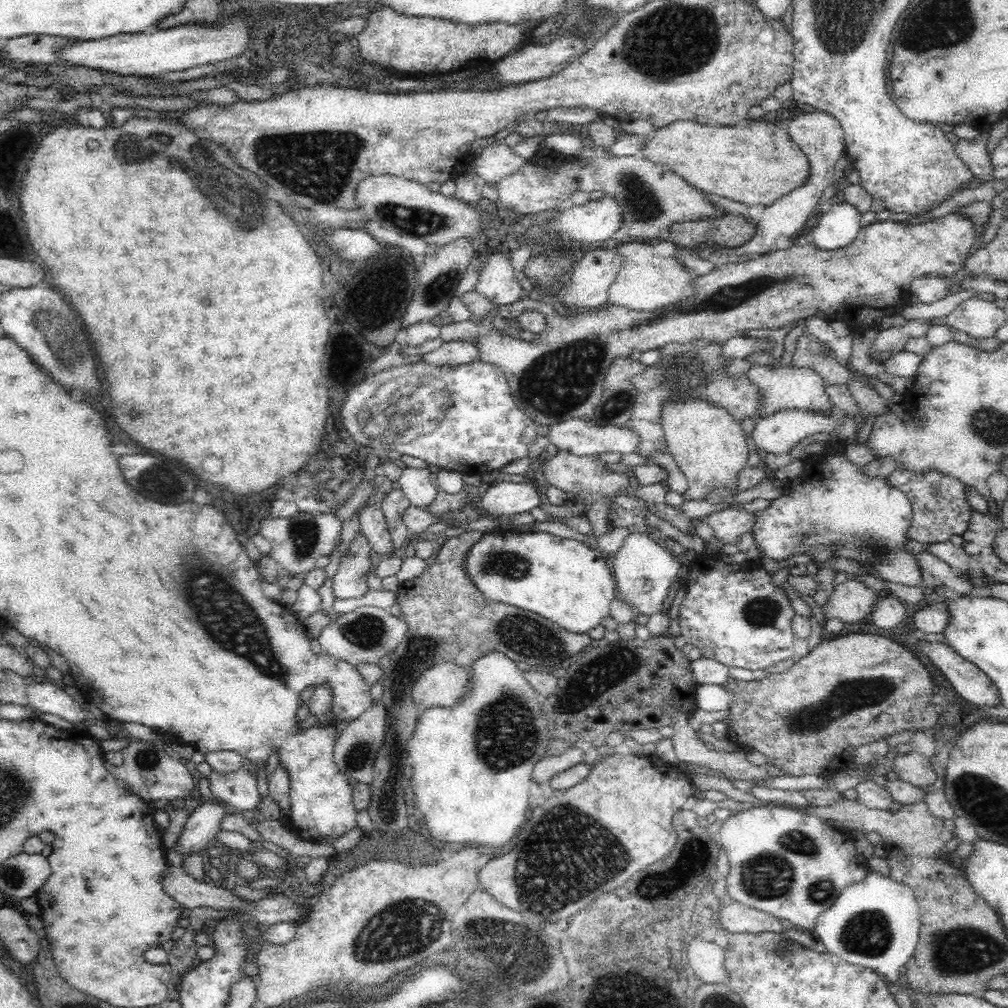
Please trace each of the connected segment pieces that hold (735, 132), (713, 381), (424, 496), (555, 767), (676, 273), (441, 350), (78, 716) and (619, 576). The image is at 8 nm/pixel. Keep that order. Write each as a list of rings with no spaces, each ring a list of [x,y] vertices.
[[[766,118],[752,121],[746,128],[738,129],[732,125],[704,125],[692,120],[678,120],[651,132],[640,155],[645,160],[657,162],[676,173],[691,188],[698,188],[700,192],[724,197],[746,206],[770,206],[782,196],[802,187],[809,178],[809,161],[805,153],[791,140],[784,125],[775,124]]]
[[[691,340],[682,344],[668,343],[661,347],[664,360],[661,365],[645,367],[642,373],[633,378],[636,397],[629,418],[630,429],[639,435],[636,457],[650,462],[648,456],[658,451],[668,451],[664,441],[664,430],[661,425],[661,411],[666,402],[684,402],[686,399],[702,399],[703,402],[724,408],[741,423],[746,418],[757,417],[760,411],[760,389],[748,376],[730,379],[724,375],[726,358],[720,356],[718,343],[705,340]]]
[[[406,467],[403,469],[399,483],[412,505],[425,508],[432,504],[438,490],[436,483],[430,480],[430,468]]]
[[[574,747],[562,752],[562,754],[547,754],[540,762],[537,762],[533,768],[532,781],[539,786],[545,785],[553,776],[556,776],[556,774],[560,774],[560,772],[568,770],[570,766],[582,762],[583,755],[582,750],[578,750],[578,748]]]
[[[623,242],[622,245],[614,248],[614,251],[617,251],[620,259],[623,260],[623,268],[609,286],[608,304],[626,307],[633,311],[655,311],[665,309],[679,301],[685,301],[687,297],[695,294],[696,277],[692,276],[686,266],[682,266],[674,255],[662,258],[655,253],[653,245],[649,242]]]
[[[466,341],[445,342],[438,349],[420,356],[422,363],[457,367],[479,359],[478,347]]]
[[[42,681],[41,683],[27,686],[26,694],[29,704],[40,712],[60,716],[68,722],[80,722],[87,715],[83,708],[74,701],[72,694],[67,689],[56,687],[54,684]]]
[[[643,533],[629,534],[614,558],[613,577],[617,586],[617,598],[631,605],[636,614],[651,616],[662,610],[670,586],[678,578],[678,570],[681,568],[679,559],[672,558],[672,555],[669,549],[658,545],[650,536]]]

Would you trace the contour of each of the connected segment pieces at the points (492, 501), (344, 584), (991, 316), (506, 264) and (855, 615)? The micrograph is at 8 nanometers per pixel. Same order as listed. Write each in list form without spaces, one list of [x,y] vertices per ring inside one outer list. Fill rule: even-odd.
[[[494,480],[483,490],[482,508],[495,517],[530,512],[540,506],[543,499],[532,480],[527,483]]]
[[[360,534],[354,540],[354,546],[350,552],[342,558],[340,570],[332,576],[331,584],[336,599],[345,600],[348,598],[358,598],[366,592],[366,584],[362,582],[362,572],[370,570],[370,552],[371,546],[368,546],[368,539]]]
[[[978,297],[961,302],[944,318],[944,324],[962,330],[972,338],[992,338],[1006,321],[1005,312],[996,302]]]
[[[500,244],[500,250],[494,250],[494,252],[488,255],[489,258],[480,270],[480,275],[478,276],[478,281],[475,286],[475,289],[482,294],[484,298],[491,300],[496,306],[512,304],[512,302],[516,302],[524,296],[524,288],[515,276],[511,258],[506,252],[509,252],[509,249]]]
[[[852,576],[845,583],[835,586],[829,600],[816,609],[818,618],[828,622],[838,619],[844,625],[855,624],[873,612],[876,593]]]

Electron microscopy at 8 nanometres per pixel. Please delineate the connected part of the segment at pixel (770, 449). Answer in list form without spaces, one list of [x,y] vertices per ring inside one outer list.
[[[794,410],[794,412],[776,412],[768,418],[758,419],[756,426],[754,426],[751,436],[758,446],[759,450],[765,454],[786,454],[794,444],[798,444],[802,438],[806,436],[812,436],[812,434],[818,434],[818,432],[834,432],[838,434],[839,439],[843,445],[847,445],[856,441],[856,421],[854,419],[842,416],[842,413],[838,411],[833,412],[833,417],[823,416],[823,414],[813,414],[812,412],[801,412],[800,410]]]

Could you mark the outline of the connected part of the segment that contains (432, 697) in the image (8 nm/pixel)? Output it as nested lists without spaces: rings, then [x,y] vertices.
[[[438,661],[438,664],[428,668],[419,677],[411,692],[411,696],[415,700],[415,706],[419,710],[419,715],[430,707],[453,707],[454,704],[460,702],[465,691],[468,690],[470,679],[472,679],[472,674],[469,673],[469,670],[450,661]]]

